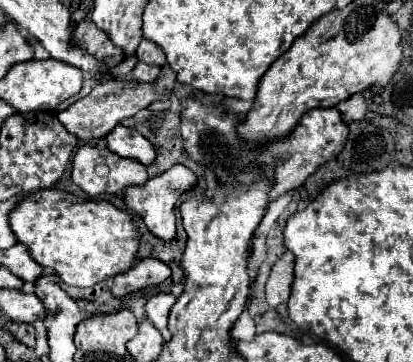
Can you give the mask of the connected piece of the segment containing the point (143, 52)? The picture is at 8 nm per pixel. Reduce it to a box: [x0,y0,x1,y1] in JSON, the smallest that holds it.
[137,39,165,65]

